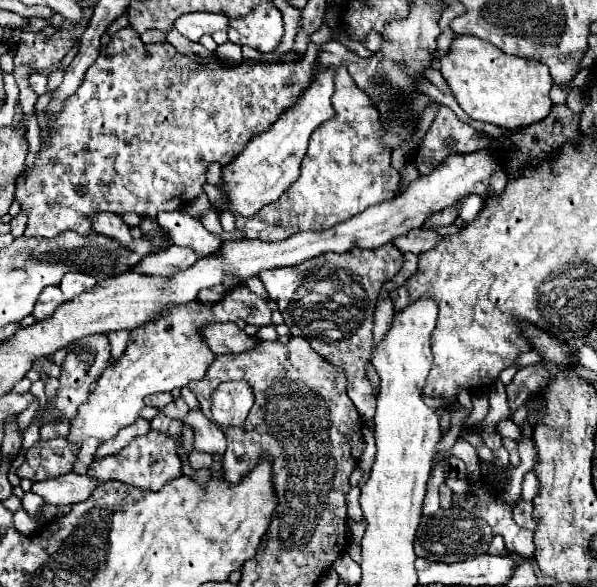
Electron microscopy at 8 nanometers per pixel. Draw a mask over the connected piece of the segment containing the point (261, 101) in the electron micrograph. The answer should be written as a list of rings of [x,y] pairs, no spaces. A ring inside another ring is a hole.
[[[322,24],[320,30],[310,36],[310,44],[306,56],[302,62],[286,62],[286,64],[240,64],[240,66],[224,66],[218,60],[210,60],[210,62],[200,62],[194,60],[190,56],[182,56],[176,52],[176,48],[172,44],[144,44],[140,40],[140,36],[136,34],[136,30],[132,30],[130,26],[118,30],[110,44],[106,48],[100,50],[96,62],[88,68],[88,74],[84,76],[84,82],[80,84],[80,88],[76,90],[76,94],[72,94],[66,102],[62,112],[58,114],[58,120],[54,124],[52,134],[48,134],[48,138],[42,140],[42,148],[38,152],[36,158],[36,166],[30,170],[28,176],[18,176],[16,178],[16,200],[20,202],[20,206],[24,210],[28,210],[28,226],[26,226],[26,236],[34,236],[34,238],[54,238],[64,230],[74,230],[78,234],[90,234],[90,222],[92,222],[92,214],[94,212],[116,212],[116,214],[124,214],[124,212],[134,212],[138,216],[156,216],[160,210],[178,210],[178,206],[194,200],[196,196],[202,194],[202,186],[206,184],[206,166],[210,162],[218,162],[218,164],[228,164],[232,162],[232,158],[236,158],[236,154],[240,154],[240,150],[244,150],[244,142],[248,142],[248,138],[252,138],[252,134],[260,134],[260,130],[268,130],[268,126],[272,126],[272,122],[276,122],[276,114],[280,114],[280,110],[284,110],[284,106],[292,106],[292,102],[296,102],[296,98],[302,94],[302,90],[310,84],[310,74],[312,74],[312,66],[318,55],[321,43],[324,41],[322,35],[328,35],[328,41],[332,39],[333,31],[326,24]]]

